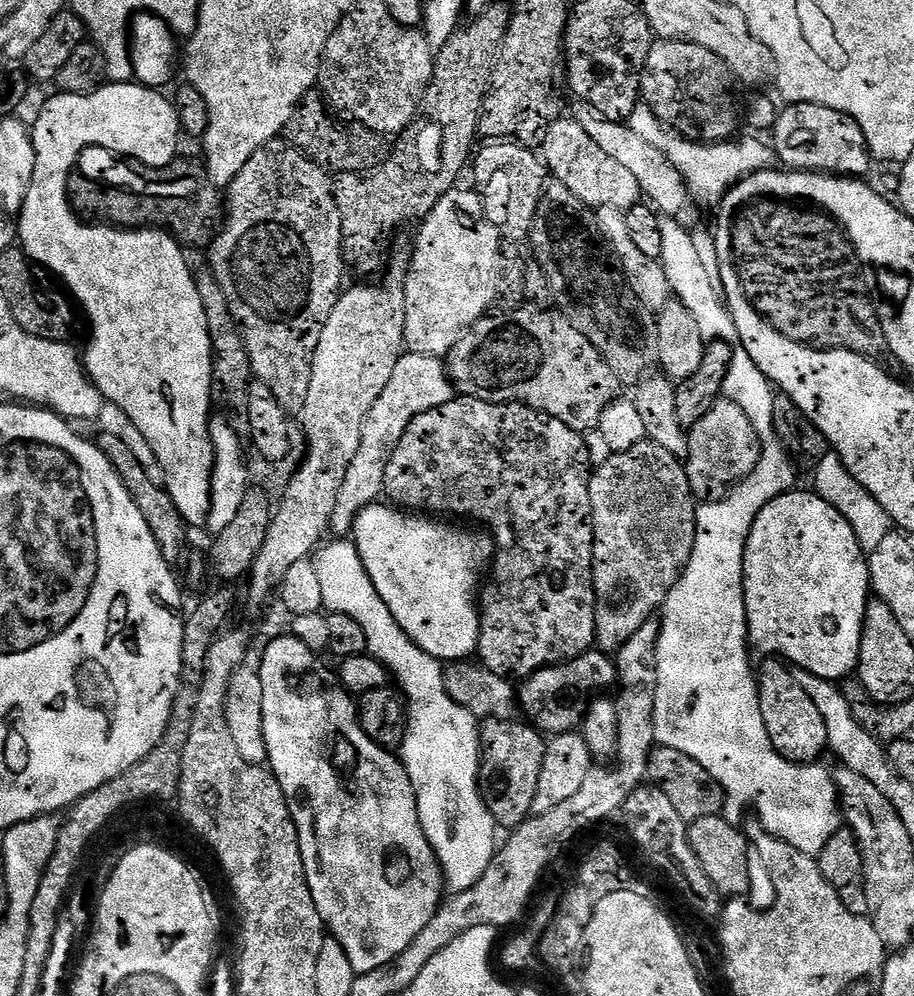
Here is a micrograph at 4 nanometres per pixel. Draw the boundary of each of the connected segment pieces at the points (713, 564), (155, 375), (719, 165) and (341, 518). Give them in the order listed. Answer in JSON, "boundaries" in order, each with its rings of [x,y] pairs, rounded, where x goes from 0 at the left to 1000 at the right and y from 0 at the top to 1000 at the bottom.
{"boundaries":[[[[721,216],[724,236],[724,255],[721,261],[729,271],[736,296],[759,316],[764,335],[768,335],[770,342],[789,341],[801,346],[791,401],[810,408],[816,414],[816,420],[821,420],[825,426],[825,436],[832,441],[832,459],[829,468],[825,468],[823,475],[811,486],[798,492],[793,502],[777,502],[763,509],[761,543],[755,564],[744,577],[744,583],[733,592],[724,611],[722,640],[718,646],[720,693],[716,701],[716,737],[721,750],[755,757],[764,769],[768,769],[786,784],[794,800],[791,818],[795,822],[810,825],[817,811],[827,810],[827,815],[832,818],[828,819],[830,826],[847,841],[864,845],[864,849],[869,849],[869,853],[877,853],[877,857],[896,860],[899,849],[904,849],[904,845],[908,845],[908,841],[912,841],[915,834],[921,830],[921,812],[917,806],[915,784],[911,776],[900,771],[900,766],[871,767],[856,761],[856,757],[847,753],[842,737],[838,737],[838,725],[834,725],[832,692],[825,678],[825,667],[823,671],[818,664],[821,648],[814,607],[814,549],[818,537],[829,516],[834,516],[839,506],[872,489],[872,467],[858,451],[858,445],[849,439],[847,400],[850,395],[847,387],[838,376],[834,376],[834,371],[829,371],[829,367],[825,367],[825,359],[816,355],[816,347],[809,344],[807,327],[803,327],[791,300],[781,293],[759,247],[757,235],[744,223],[741,218]]],[[[118,82],[106,92],[93,96],[71,92],[60,95],[49,102],[48,109],[39,116],[39,126],[36,123],[33,129],[39,156],[37,183],[33,183],[33,195],[28,195],[28,203],[20,214],[21,244],[32,262],[44,264],[59,276],[67,277],[71,287],[83,296],[82,304],[92,308],[101,324],[101,342],[96,345],[96,354],[93,352],[90,357],[97,380],[105,385],[115,403],[136,412],[163,444],[164,452],[168,452],[182,476],[179,490],[186,500],[190,500],[190,508],[195,508],[202,527],[210,532],[222,531],[230,516],[234,472],[234,448],[228,431],[234,407],[232,344],[230,331],[225,331],[221,299],[217,299],[214,278],[201,258],[202,250],[197,242],[189,241],[178,231],[102,227],[84,218],[74,204],[74,178],[79,176],[83,160],[95,149],[115,149],[161,169],[181,169],[189,164],[195,157],[193,144],[199,141],[193,105],[178,96],[178,91],[150,82]]],[[[704,102],[696,105],[694,114],[685,123],[694,135],[724,153],[725,157],[744,173],[756,198],[770,207],[784,208],[806,182],[823,174],[846,172],[851,165],[848,150],[841,144],[832,142],[835,140],[830,138],[819,137],[821,139],[816,141],[807,139],[786,145],[765,145],[731,132]]],[[[452,353],[439,357],[435,367],[431,367],[431,376],[427,376],[427,384],[422,384],[422,392],[414,396],[414,404],[409,404],[400,420],[400,428],[396,428],[396,444],[392,447],[392,456],[387,456],[383,472],[379,472],[379,481],[374,483],[374,492],[370,492],[370,504],[365,507],[365,516],[361,520],[364,539],[380,539],[389,529],[392,516],[396,516],[396,512],[412,505],[421,497],[422,468],[444,428],[449,428],[457,416],[466,416],[466,412],[475,412],[496,401],[497,391],[485,360]]]]}

